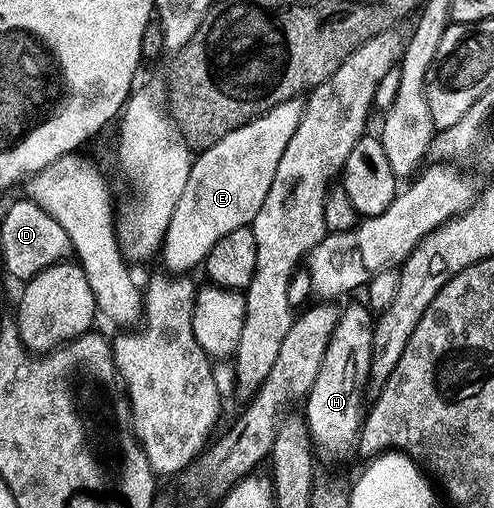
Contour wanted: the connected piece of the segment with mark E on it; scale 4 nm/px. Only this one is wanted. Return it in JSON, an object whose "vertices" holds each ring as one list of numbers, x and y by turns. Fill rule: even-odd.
{"vertices":[[301,97,281,101,260,117,233,129,191,161,188,181,169,221,160,251,160,259,162,258,165,265,163,267,169,273,184,274,197,265,199,267,205,261,207,253,211,251,212,245,220,240,220,236,227,235,235,228,250,226,254,222,256,213,260,212,260,207,268,194,268,188,271,187,280,158,296,128,299,127,304,106,305,101]]}

